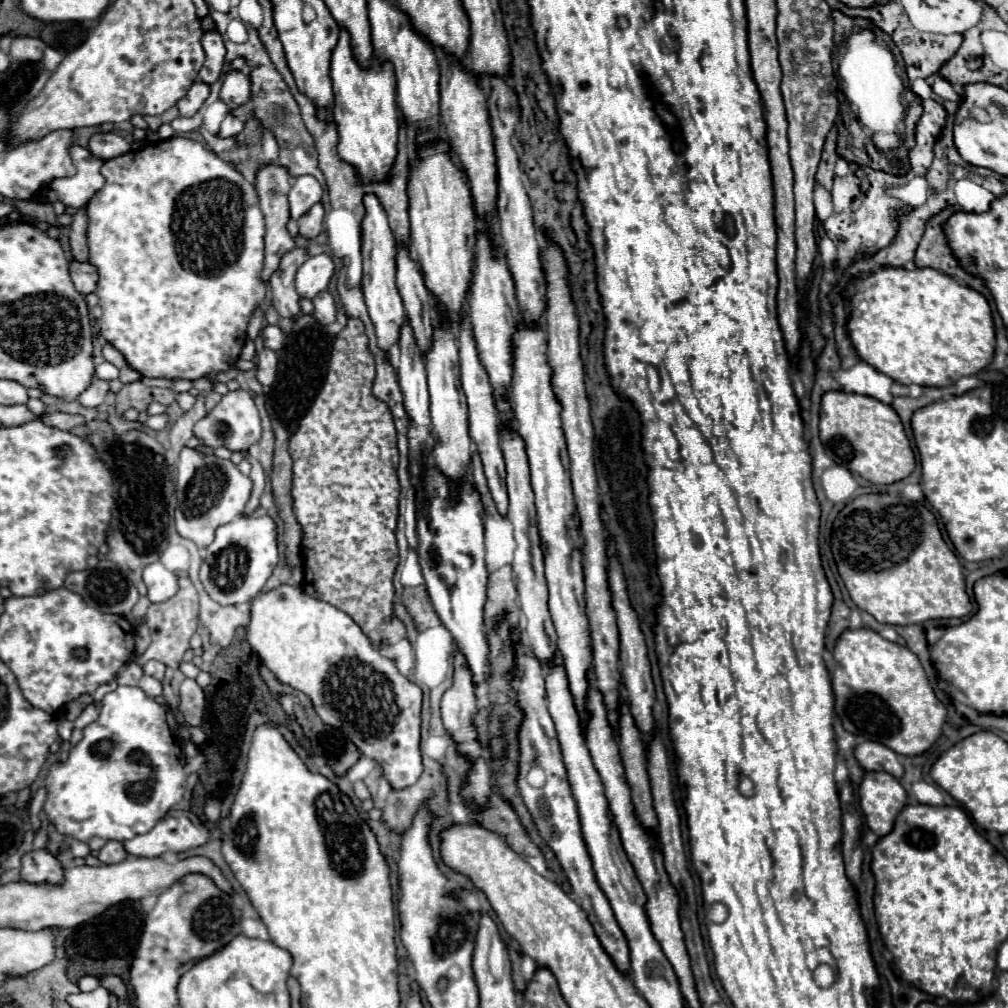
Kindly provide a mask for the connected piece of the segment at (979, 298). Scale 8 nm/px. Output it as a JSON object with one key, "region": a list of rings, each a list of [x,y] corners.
{"region":[[[882,266],[866,278],[856,276],[848,280],[842,296],[850,298],[850,318],[846,328],[858,358],[890,376],[894,382],[906,386],[952,386],[962,376],[972,376],[986,368],[994,358],[994,322],[986,298],[970,286],[954,282],[942,272],[934,272],[932,268],[906,270]]]}

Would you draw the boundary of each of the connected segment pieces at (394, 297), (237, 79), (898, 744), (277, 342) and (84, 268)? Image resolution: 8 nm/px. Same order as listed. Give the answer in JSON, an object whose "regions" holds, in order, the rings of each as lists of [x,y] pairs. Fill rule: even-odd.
{"regions":[[[[366,196],[366,216],[362,220],[362,260],[364,260],[364,276],[362,276],[362,292],[364,302],[370,314],[370,320],[374,324],[376,342],[378,348],[390,354],[392,346],[400,340],[400,328],[404,324],[404,312],[402,312],[402,298],[398,296],[398,290],[394,288],[394,268],[396,268],[396,242],[390,232],[386,212],[382,212],[382,206],[378,204],[376,196]]],[[[228,72],[220,90],[220,100],[230,108],[238,108],[250,100],[250,78],[244,72]]],[[[848,628],[840,634],[832,650],[834,670],[832,670],[832,686],[836,696],[836,714],[842,720],[842,726],[852,732],[858,740],[874,740],[898,754],[916,756],[926,752],[940,736],[942,724],[946,722],[946,708],[936,698],[924,668],[916,654],[912,654],[906,646],[888,642],[878,632],[870,628]]],[[[266,326],[262,330],[262,338],[264,338],[264,346],[278,352],[284,346],[284,334],[280,332],[278,326]]],[[[70,262],[70,276],[72,282],[76,286],[76,290],[86,296],[90,292],[96,290],[96,282],[98,282],[98,272],[92,264],[80,264],[80,262]]]]}

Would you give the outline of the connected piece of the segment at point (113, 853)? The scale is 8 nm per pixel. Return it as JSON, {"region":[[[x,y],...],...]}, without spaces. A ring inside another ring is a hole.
{"region":[[[110,840],[110,842],[106,842],[106,846],[98,852],[98,858],[100,858],[104,864],[118,864],[118,862],[122,862],[122,860],[128,858],[128,852],[124,850],[122,842]]]}

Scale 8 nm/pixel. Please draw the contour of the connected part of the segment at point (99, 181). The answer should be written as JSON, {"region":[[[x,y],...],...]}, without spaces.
{"region":[[[70,146],[70,158],[76,166],[76,174],[70,178],[58,178],[52,180],[46,190],[42,192],[42,202],[54,204],[62,202],[68,208],[84,208],[88,200],[104,186],[104,176],[100,174],[102,160],[94,158],[88,148],[82,146]]]}

